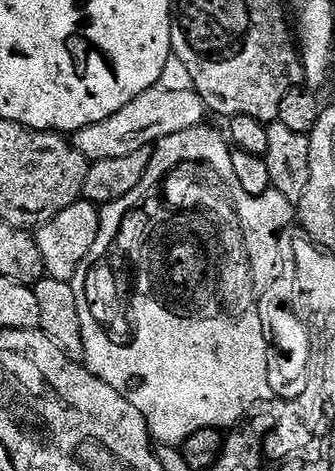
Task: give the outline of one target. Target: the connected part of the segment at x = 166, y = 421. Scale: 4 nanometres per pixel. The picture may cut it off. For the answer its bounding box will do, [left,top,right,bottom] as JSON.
[71,124,294,444]

